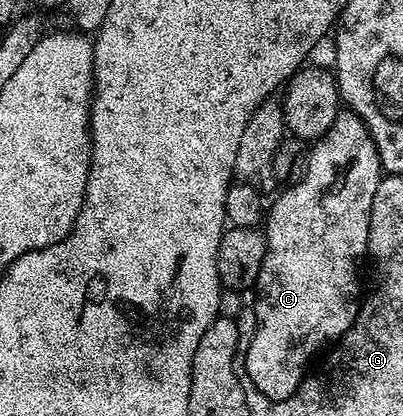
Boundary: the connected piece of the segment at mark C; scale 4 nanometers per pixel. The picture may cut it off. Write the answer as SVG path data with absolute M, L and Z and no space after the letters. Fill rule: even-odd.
M350 109L340 110L338 117L333 121L333 125L326 131L320 139L314 140L307 157L307 170L303 172L303 179L299 183L292 183L275 199L275 204L270 204L269 210L265 215L265 234L267 236L267 248L265 249L265 261L261 265L261 273L257 284L259 291L259 300L253 304L255 312L255 332L253 333L253 345L249 345L249 353L241 361L242 370L249 373L249 378L253 380L253 385L265 393L265 397L270 399L287 399L294 391L301 386L305 376L308 374L307 366L311 363L311 358L322 352L328 345L334 344L343 338L353 325L353 321L359 315L361 306L361 291L359 295L359 258L368 254L367 242L369 241L369 217L371 216L371 206L373 197L377 193L377 185L383 178L385 172L379 154L377 145L369 133L369 129L363 123L360 115L356 115Z

